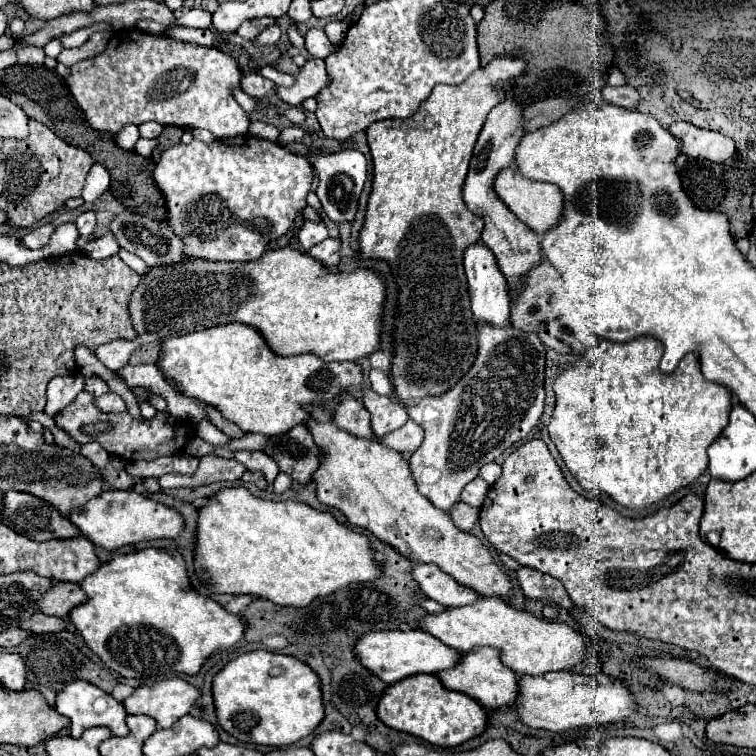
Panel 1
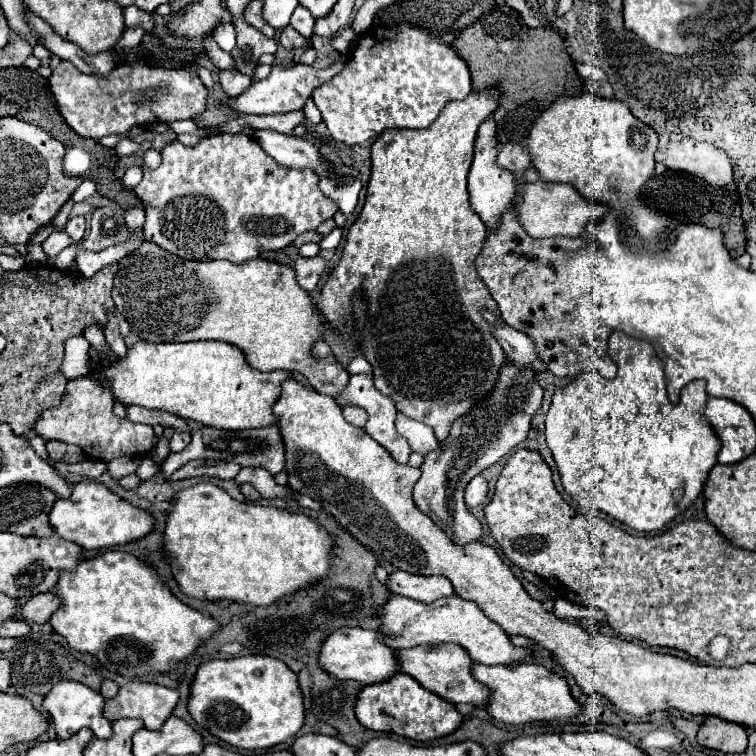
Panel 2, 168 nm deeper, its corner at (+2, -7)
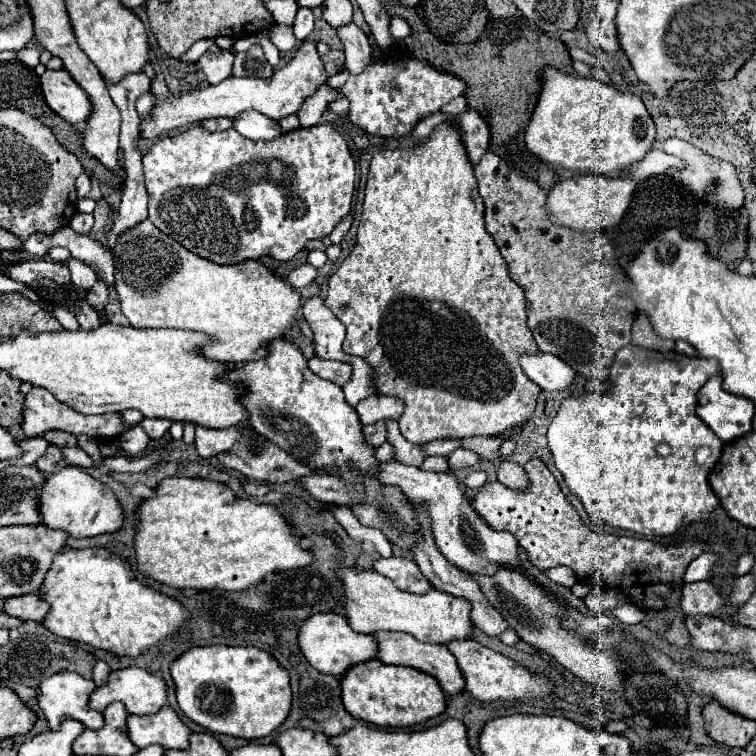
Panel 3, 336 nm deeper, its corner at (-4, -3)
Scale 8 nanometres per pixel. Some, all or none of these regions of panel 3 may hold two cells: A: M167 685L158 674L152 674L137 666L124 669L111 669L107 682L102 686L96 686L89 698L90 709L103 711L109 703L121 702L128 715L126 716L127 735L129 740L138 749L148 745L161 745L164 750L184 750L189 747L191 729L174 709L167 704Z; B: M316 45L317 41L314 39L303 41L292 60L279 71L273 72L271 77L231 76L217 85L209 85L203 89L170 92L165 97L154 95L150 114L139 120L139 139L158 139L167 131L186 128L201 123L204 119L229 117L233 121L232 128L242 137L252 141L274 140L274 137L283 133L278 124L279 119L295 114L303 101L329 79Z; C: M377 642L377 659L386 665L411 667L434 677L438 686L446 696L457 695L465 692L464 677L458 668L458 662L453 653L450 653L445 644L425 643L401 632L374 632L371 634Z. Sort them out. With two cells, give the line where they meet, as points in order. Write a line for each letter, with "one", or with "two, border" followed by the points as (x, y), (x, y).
A: two, border (167, 704), (149, 714), (129, 714)
B: two, border (230, 119), (246, 109), (254, 109), (277, 121)
C: one

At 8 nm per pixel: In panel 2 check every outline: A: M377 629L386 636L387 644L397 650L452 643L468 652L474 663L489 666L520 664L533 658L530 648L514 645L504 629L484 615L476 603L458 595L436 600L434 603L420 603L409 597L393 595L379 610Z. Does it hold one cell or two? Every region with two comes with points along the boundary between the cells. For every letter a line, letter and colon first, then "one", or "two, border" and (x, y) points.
A: one

